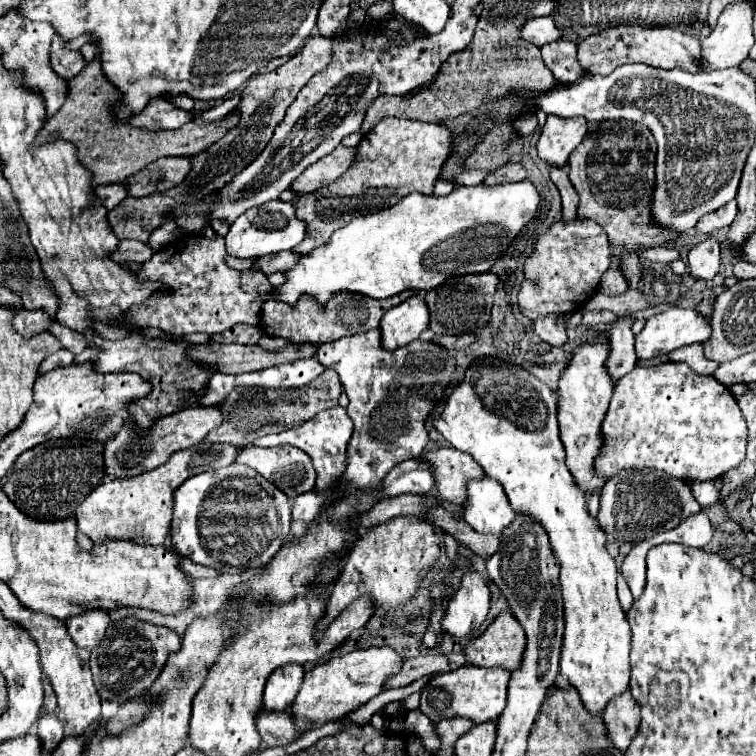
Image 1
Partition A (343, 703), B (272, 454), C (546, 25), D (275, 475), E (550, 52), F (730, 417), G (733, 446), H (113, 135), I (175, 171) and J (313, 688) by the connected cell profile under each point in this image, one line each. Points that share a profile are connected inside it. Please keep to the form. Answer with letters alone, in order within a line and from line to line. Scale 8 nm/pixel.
A J
B D
C
E
F G
H
I

